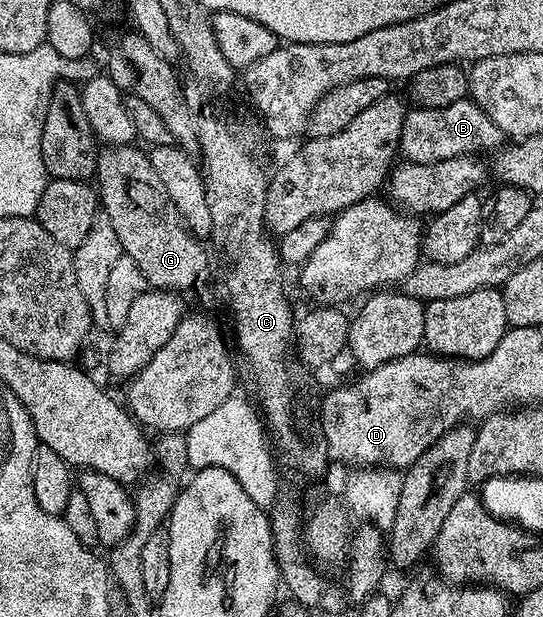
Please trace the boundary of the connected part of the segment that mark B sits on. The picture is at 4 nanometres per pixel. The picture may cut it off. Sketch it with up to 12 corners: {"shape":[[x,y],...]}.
{"shape":[[477,103],[411,108],[398,153],[408,162],[482,155],[505,136]]}

